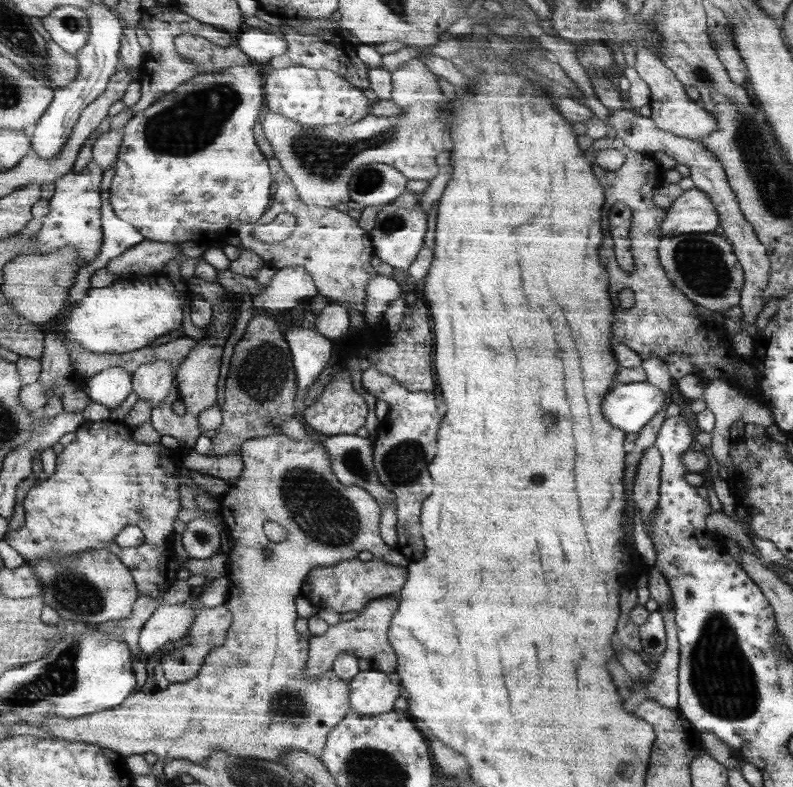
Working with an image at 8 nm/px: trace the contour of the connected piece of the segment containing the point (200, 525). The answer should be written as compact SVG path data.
M201 518L189 522L187 530L183 532L183 548L189 552L191 558L197 560L213 558L215 552L221 550L221 544L223 532L219 532L215 524Z

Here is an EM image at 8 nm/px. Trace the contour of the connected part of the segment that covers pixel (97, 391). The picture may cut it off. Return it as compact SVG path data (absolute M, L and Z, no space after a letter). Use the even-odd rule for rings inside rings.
M121 366L103 370L99 376L81 384L81 388L89 394L91 400L97 400L113 410L119 408L131 396L131 392L135 392L133 374Z

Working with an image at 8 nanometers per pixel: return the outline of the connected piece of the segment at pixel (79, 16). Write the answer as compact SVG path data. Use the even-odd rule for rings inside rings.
M61 6L51 16L41 18L37 24L39 28L51 32L53 40L73 56L79 56L79 52L91 40L91 18L85 8Z

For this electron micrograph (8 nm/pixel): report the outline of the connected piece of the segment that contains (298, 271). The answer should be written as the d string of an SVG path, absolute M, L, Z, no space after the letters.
M303 266L277 270L267 286L263 286L263 294L253 298L253 304L263 310L289 310L299 306L301 302L309 302L319 294L319 286L311 272Z

